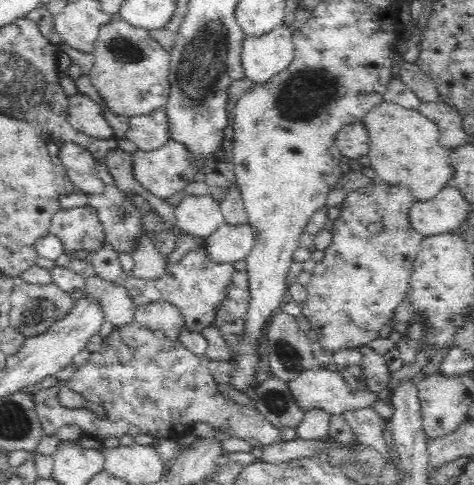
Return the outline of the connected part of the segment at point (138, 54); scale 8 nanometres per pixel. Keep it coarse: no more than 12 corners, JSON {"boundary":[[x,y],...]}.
{"boundary":[[120,18],[102,24],[88,77],[118,116],[170,94],[171,52]]}

